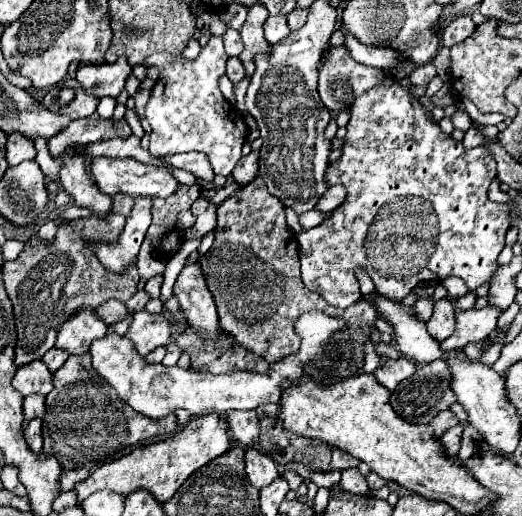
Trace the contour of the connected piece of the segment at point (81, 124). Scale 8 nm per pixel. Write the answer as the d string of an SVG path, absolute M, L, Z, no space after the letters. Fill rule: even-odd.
M91 114L81 120L73 120L61 134L55 134L49 138L49 152L51 156L57 156L65 152L69 146L85 146L99 140L109 138L127 138L131 136L131 128L127 120L115 122L113 118L101 120L97 114Z

